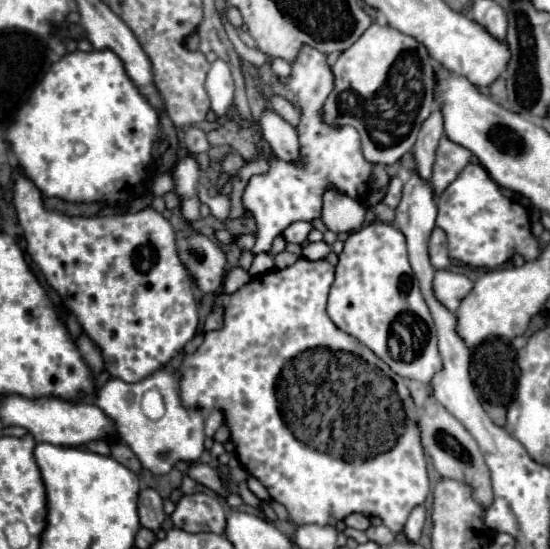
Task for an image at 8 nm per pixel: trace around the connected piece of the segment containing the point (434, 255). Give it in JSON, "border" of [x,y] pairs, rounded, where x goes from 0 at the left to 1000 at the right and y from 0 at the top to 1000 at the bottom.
{"border":[[[793,413],[782,428],[782,479],[793,490],[815,490],[822,479],[811,450],[811,424],[800,413]]]}

